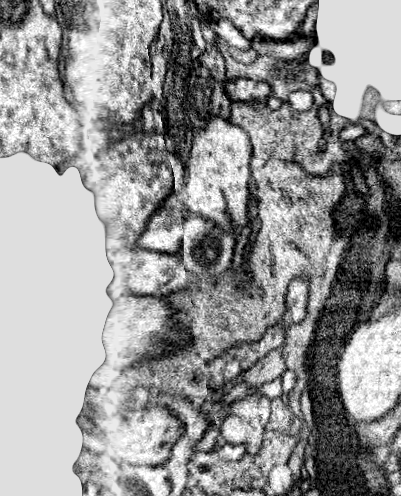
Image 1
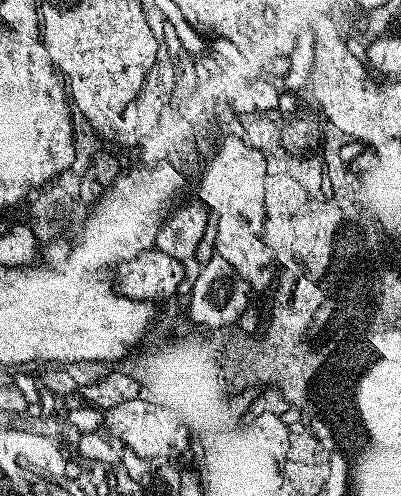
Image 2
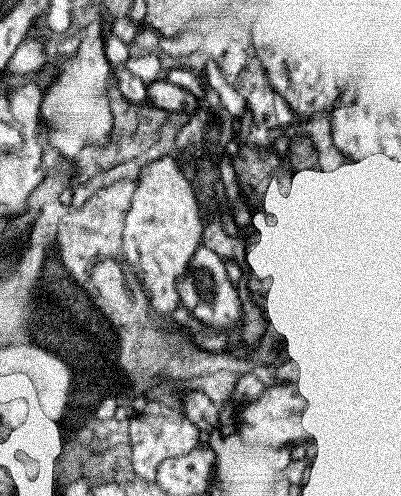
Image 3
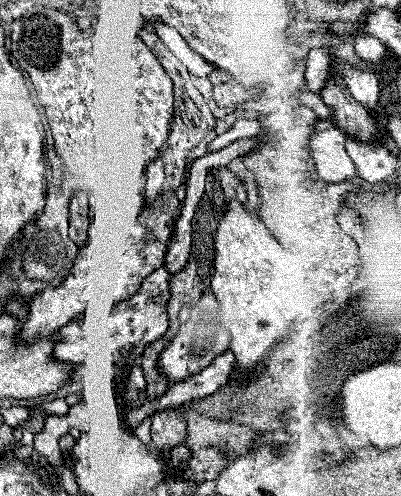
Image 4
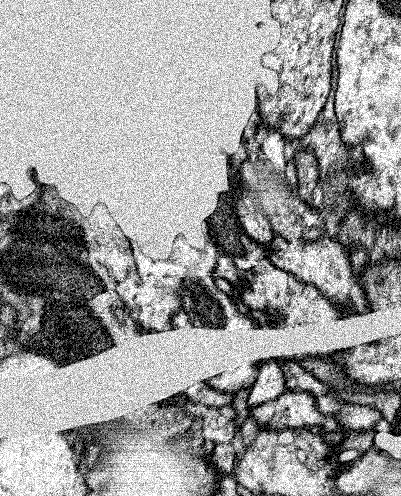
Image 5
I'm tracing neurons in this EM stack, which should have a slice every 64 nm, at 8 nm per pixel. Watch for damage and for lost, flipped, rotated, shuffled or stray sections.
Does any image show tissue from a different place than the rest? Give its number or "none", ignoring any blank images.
none

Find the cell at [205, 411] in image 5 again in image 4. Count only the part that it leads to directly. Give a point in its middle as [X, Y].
[166, 428]

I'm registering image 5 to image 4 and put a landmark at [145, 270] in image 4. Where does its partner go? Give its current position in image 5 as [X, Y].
[286, 233]

